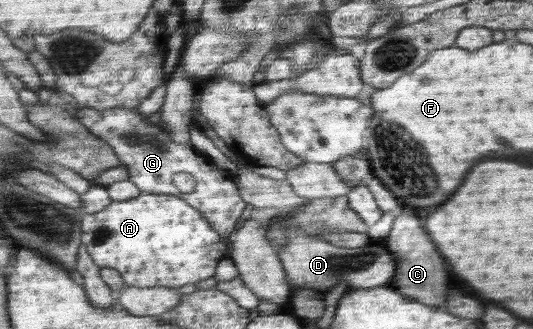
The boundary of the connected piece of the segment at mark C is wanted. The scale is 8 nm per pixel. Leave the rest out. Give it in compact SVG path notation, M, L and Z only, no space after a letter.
M399 208L395 213L385 246L397 263L395 276L390 283L393 289L413 302L425 303L429 306L437 306L445 300L445 292L449 290L447 266L439 256L439 252L435 250L435 244L429 233L423 230L423 226L419 226L419 218L411 210Z

